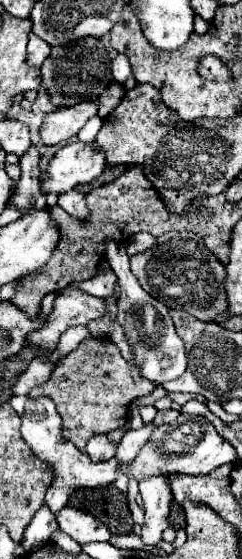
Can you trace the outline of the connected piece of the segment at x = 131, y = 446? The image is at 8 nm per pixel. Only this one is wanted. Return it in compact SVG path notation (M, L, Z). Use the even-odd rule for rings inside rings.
M148 425L146 427L140 427L140 429L136 429L136 431L126 431L126 435L122 437L122 441L120 441L120 447L118 447L118 453L116 453L116 459L120 459L120 461L124 461L124 463L128 463L128 461L132 461L136 455L138 455L138 451L140 451L140 447L148 441L148 437L150 437L150 433L157 425Z

